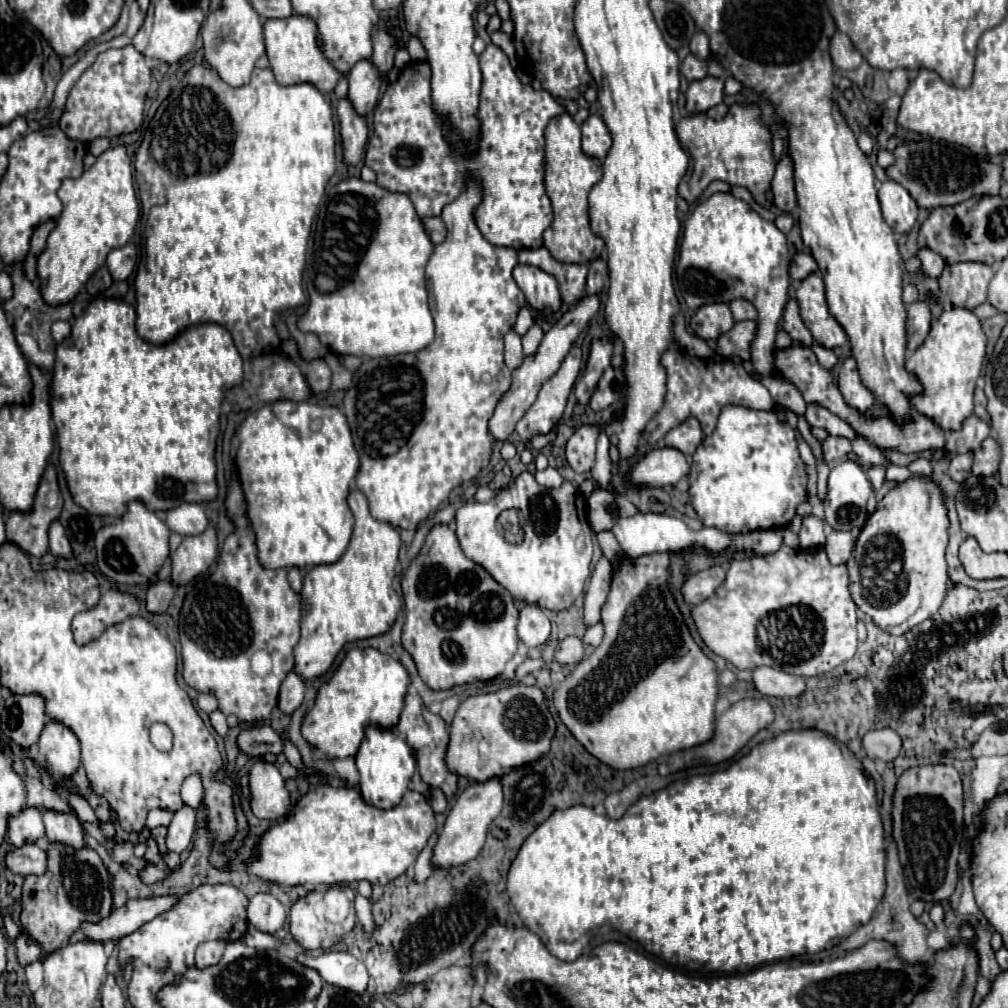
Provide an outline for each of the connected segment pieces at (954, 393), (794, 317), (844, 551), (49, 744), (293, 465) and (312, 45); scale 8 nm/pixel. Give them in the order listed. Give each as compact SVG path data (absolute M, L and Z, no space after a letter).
M952 309L952 311L944 311L936 323L932 323L928 339L906 359L906 369L908 373L912 373L920 385L922 391L916 395L910 395L910 403L912 407L922 413L928 415L934 423L940 423L940 427L944 427L944 431L956 431L956 427L960 427L960 423L964 423L964 419L968 419L968 415L972 415L972 395L974 395L974 387L976 387L976 379L980 375L982 369L982 361L986 355L986 335L980 327L980 319L968 311L968 309Z
M790 299L786 303L786 309L784 309L784 323L782 323L784 331L796 339L796 341L802 341L804 345L812 345L814 339L812 339L812 333L808 331L808 327L804 325L804 321L800 319L800 309L798 309L798 303L796 299Z
M832 531L826 539L826 553L830 557L832 565L842 565L850 559L854 551L854 537L850 531Z
M50 719L38 741L36 763L50 775L70 777L80 765L80 741L74 731Z
M282 399L282 401L275 401L268 403L250 413L242 425L238 427L238 433L236 433L240 445L238 445L238 451L236 451L236 471L238 471L238 477L240 477L240 485L242 485L242 491L244 491L244 501L246 501L246 517L254 529L254 535L256 535L256 547L258 547L258 559L260 563L264 563L264 567L314 567L314 565L326 565L326 563L336 563L348 543L350 543L350 537L352 537L352 527L354 527L354 517L348 509L348 503L346 503L346 495L350 491L350 485L356 477L356 471L360 467L360 461L358 461L358 453L354 449L354 443L352 443L352 435L350 435L350 427L346 423L346 417L344 413L338 409L338 407L330 407L326 403L317 402L311 399L310 401L288 401L288 399Z
M290 15L288 19L266 19L264 41L266 41L266 55L270 61L270 67L280 85L294 85L294 83L310 81L324 93L336 87L340 73L322 51L320 33L314 19L304 17L304 15Z

